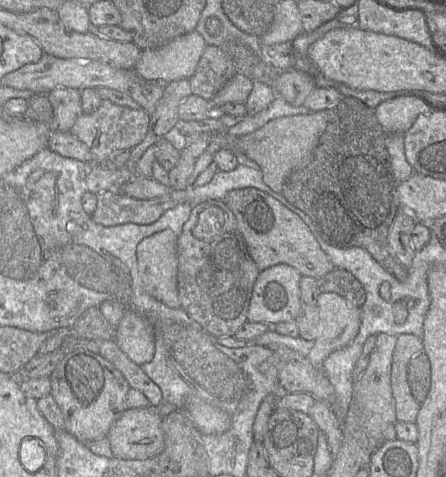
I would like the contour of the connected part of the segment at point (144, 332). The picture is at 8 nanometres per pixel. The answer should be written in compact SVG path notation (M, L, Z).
M127 309L114 338L117 346L138 365L150 362L155 354L154 328L133 309Z

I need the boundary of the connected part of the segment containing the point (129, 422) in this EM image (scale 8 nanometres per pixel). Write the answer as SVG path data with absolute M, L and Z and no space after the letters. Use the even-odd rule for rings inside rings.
M155 406L125 410L106 436L114 458L146 460L159 455L164 449L162 421Z

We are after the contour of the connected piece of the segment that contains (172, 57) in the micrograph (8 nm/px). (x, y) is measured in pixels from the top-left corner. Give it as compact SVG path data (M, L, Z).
M194 30L160 48L142 51L134 70L148 82L191 79L206 46L201 34Z

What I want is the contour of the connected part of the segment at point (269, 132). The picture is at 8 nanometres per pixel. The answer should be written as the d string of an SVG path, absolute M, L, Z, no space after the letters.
M326 111L284 116L271 120L257 131L241 137L231 137L227 130L226 133L208 133L211 134L211 143L206 150L214 155L218 150L227 148L235 154L245 155L260 166L265 184L274 192L282 194L287 178L311 160L326 126Z

